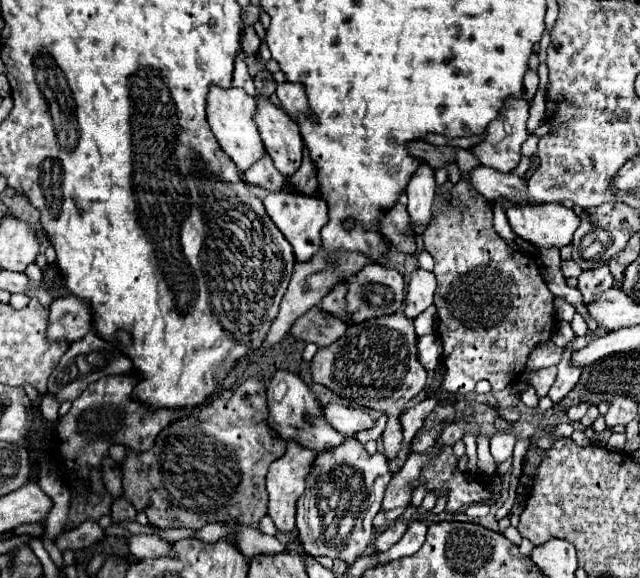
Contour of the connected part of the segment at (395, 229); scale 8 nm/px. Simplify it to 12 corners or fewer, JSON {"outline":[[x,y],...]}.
{"outline":[[403,204],[383,212],[379,228],[399,252],[415,254],[415,236],[405,236]]}

